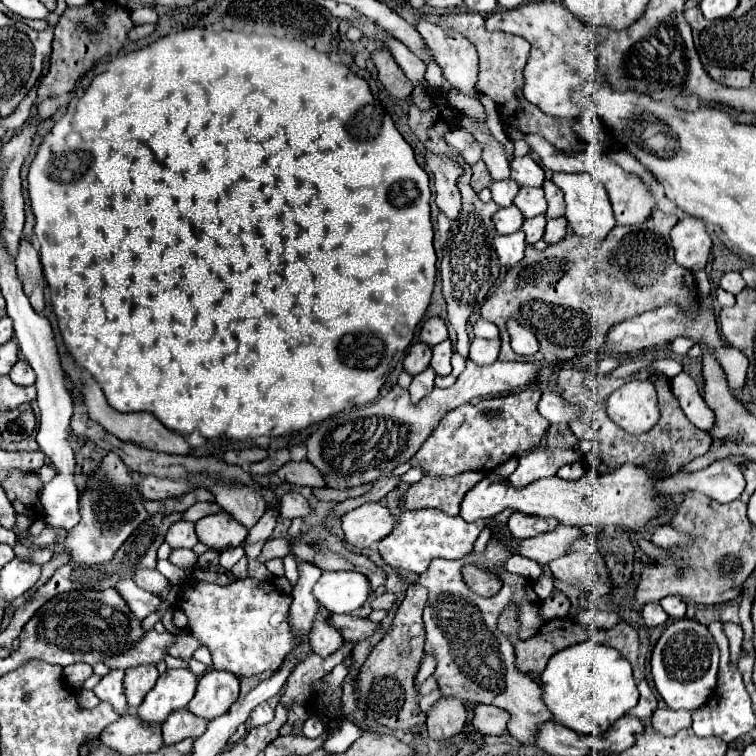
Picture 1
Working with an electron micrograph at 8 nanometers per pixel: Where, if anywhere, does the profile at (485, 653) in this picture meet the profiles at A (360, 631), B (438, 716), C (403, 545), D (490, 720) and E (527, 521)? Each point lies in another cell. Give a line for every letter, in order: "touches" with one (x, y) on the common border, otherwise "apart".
A: apart
B: touches (455, 697)
C: touches (445, 558)
D: touches (498, 707)
E: touches (508, 518)

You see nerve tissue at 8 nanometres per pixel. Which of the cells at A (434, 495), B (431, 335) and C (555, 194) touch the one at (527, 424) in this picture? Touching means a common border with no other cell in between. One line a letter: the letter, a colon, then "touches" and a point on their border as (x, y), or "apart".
A: touches (455, 475)
B: apart
C: apart

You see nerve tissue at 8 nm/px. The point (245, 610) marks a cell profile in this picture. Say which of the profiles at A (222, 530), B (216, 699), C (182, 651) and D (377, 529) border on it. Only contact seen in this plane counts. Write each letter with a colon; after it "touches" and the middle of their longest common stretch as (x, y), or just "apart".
A: apart
B: touches (227, 671)
C: touches (195, 637)
D: apart

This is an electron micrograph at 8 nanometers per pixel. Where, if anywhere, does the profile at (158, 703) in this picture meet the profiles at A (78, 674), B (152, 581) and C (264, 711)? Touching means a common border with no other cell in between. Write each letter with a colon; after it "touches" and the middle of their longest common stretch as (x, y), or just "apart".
A: apart
B: apart
C: apart

